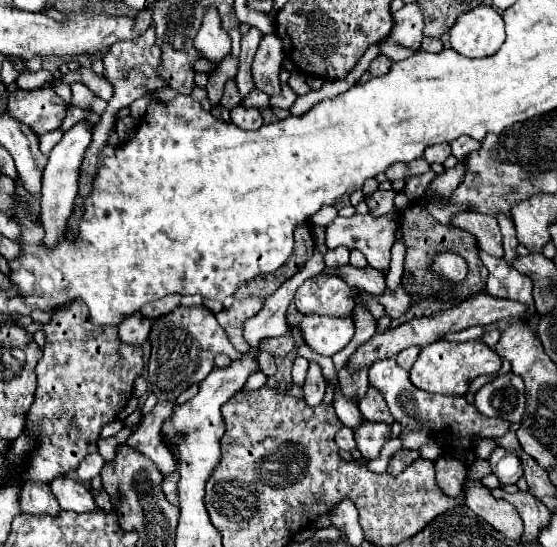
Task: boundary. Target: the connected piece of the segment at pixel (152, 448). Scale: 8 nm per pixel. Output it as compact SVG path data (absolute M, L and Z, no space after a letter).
M158 402L148 414L144 414L138 430L128 438L128 446L142 450L142 454L146 454L164 476L176 470L174 456L162 434L162 424L172 414L172 408L174 402Z

